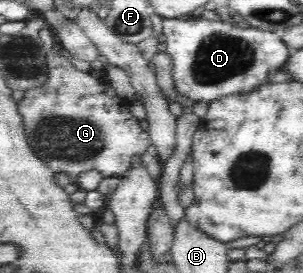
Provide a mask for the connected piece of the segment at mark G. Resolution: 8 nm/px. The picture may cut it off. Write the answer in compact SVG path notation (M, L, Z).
M48 25L39 29L39 38L46 51L47 79L34 88L33 92L25 91L25 97L18 103L18 113L22 118L29 146L39 159L45 160L53 173L65 171L73 180L90 169L97 169L103 177L120 177L139 161L140 155L151 145L150 135L141 128L139 120L130 111L132 101L117 96L107 81L93 78L89 72L81 72L81 67L75 67L67 58L55 54L54 37Z

